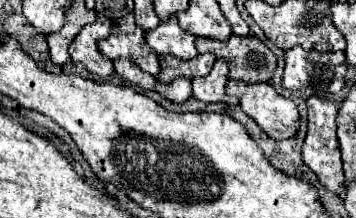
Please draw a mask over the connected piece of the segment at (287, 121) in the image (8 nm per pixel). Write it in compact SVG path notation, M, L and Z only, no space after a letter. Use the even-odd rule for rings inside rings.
M241 80L227 82L227 94L237 96L241 108L273 138L285 140L299 130L299 112L293 100L275 92L267 82L245 84Z

